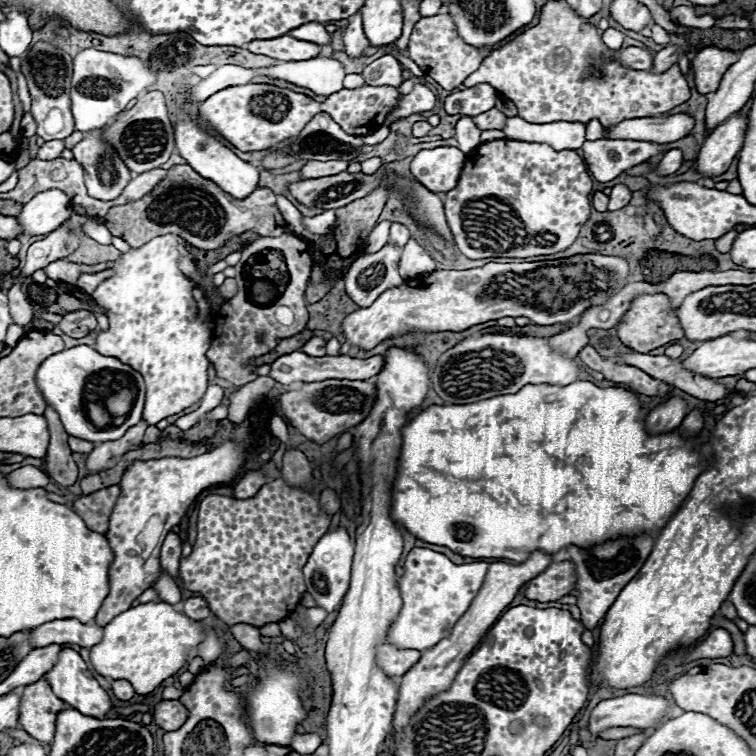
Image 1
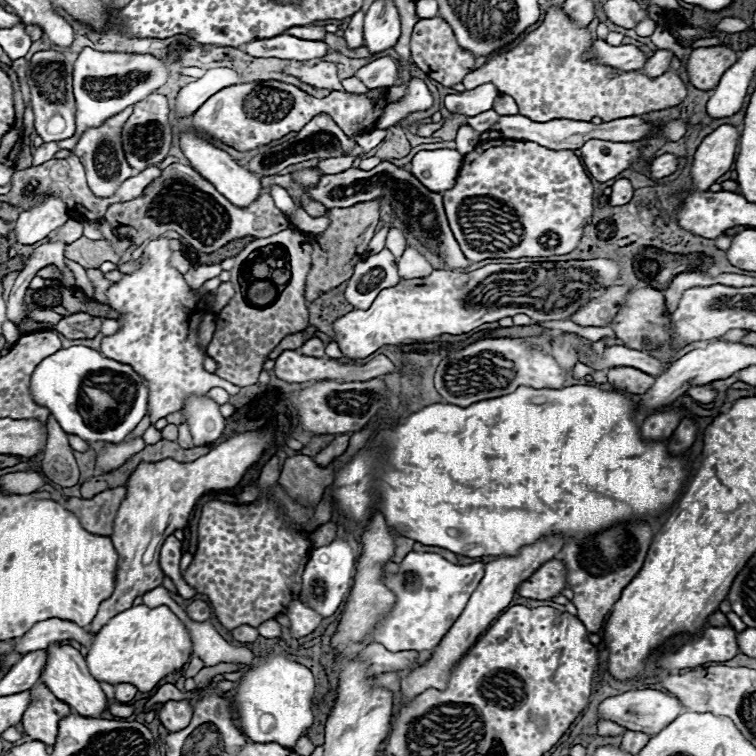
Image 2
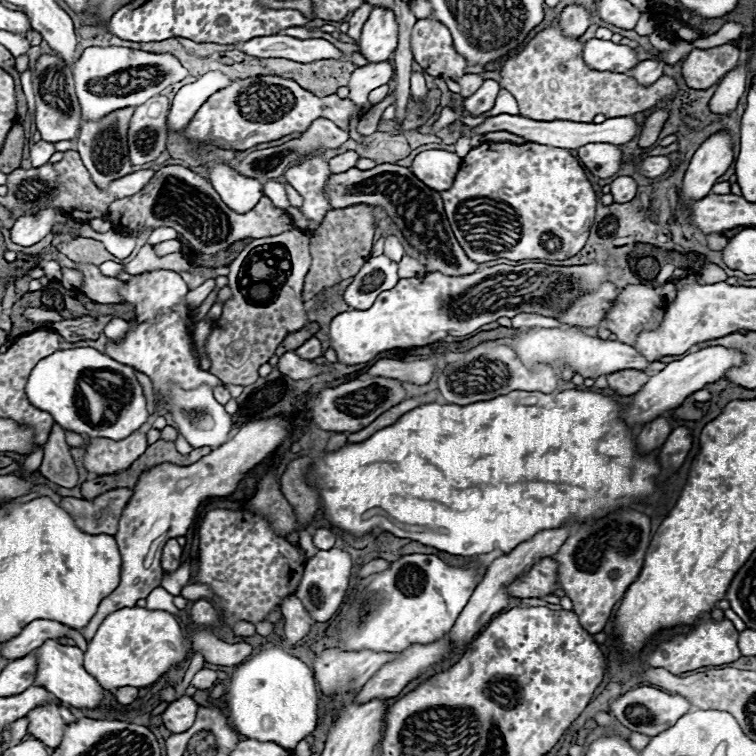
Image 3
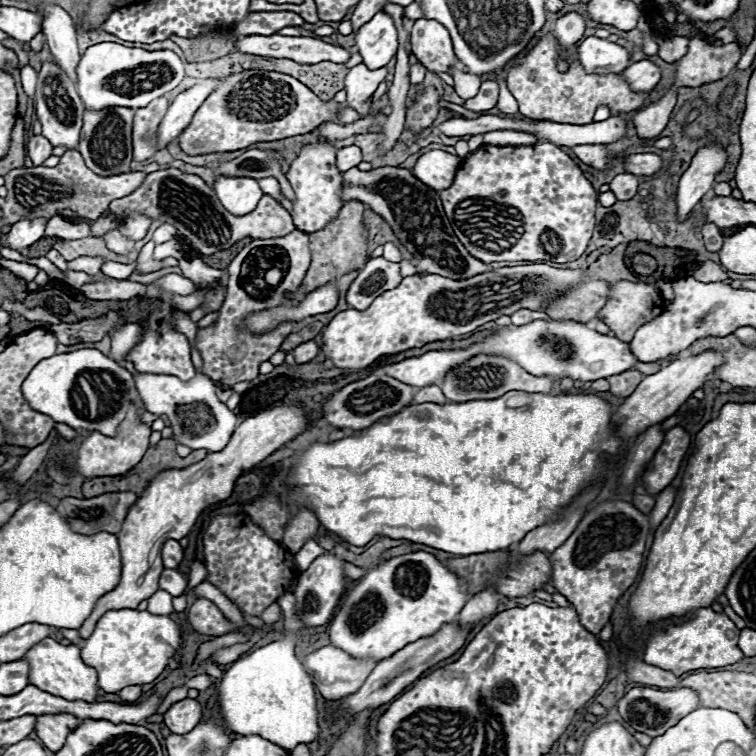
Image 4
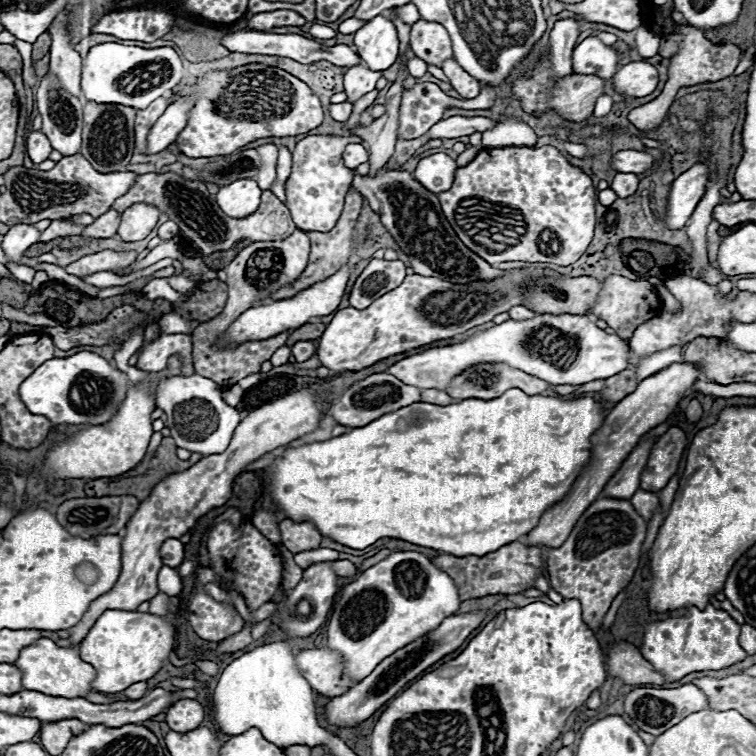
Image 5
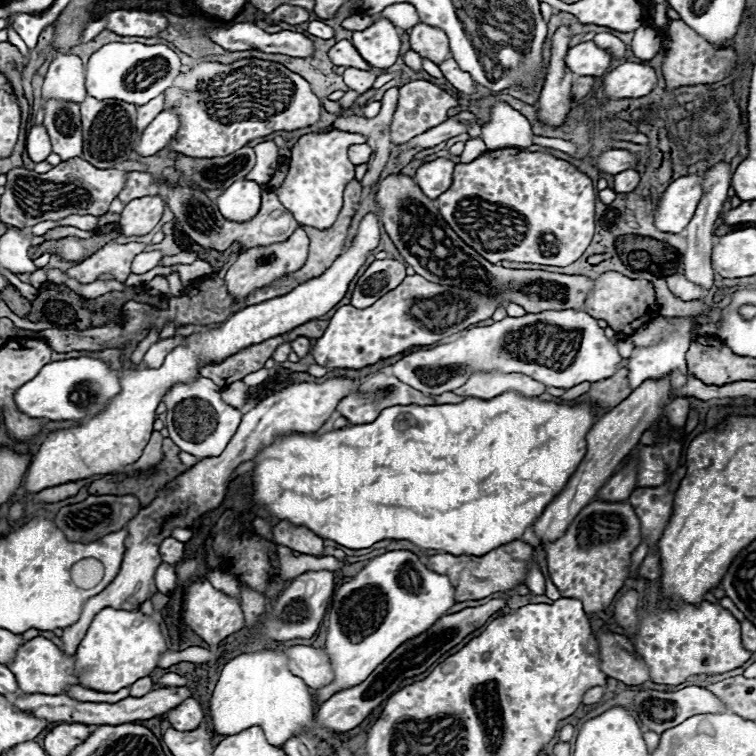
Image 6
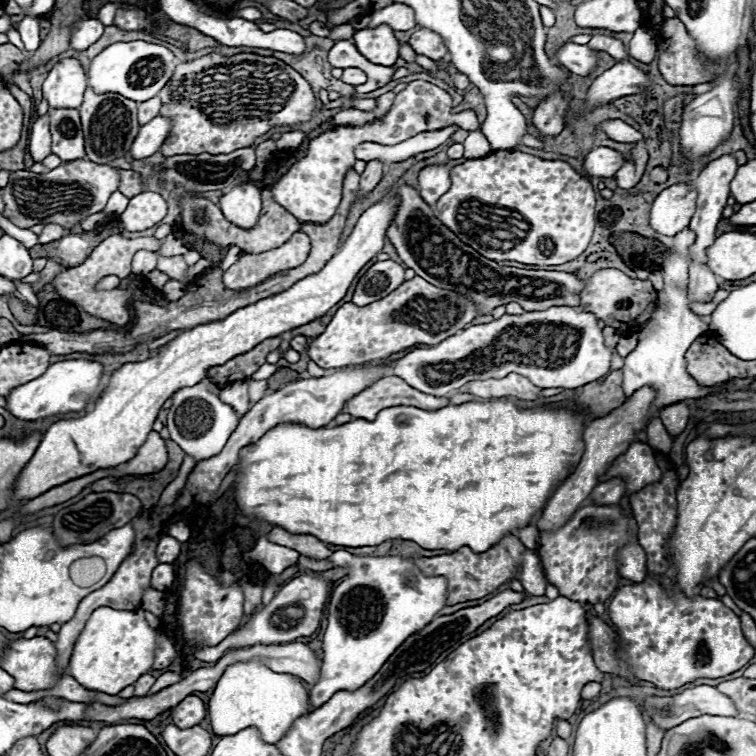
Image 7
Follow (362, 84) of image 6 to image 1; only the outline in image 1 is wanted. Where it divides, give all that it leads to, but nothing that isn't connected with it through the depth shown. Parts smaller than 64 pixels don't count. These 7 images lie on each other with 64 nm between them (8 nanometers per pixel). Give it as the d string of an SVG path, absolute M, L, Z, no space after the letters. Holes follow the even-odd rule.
M386 54L386 56L374 60L370 66L364 68L362 76L364 76L366 84L394 84L398 88L404 82L402 66L392 54Z

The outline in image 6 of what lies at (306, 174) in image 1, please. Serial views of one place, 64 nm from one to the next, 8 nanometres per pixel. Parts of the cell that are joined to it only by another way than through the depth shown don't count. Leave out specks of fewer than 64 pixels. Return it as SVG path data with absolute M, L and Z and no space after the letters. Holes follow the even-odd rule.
M352 144L352 146L348 148L348 158L350 158L350 162L352 162L354 166L368 162L368 160L370 160L370 154L372 154L372 150L370 150L368 144Z

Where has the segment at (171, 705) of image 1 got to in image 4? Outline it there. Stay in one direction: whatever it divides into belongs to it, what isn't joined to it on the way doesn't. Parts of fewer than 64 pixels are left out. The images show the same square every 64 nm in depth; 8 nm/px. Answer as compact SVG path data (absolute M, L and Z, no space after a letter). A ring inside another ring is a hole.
M184 698L168 708L168 712L164 714L164 724L174 734L184 734L184 732L190 732L190 728L198 724L200 716L202 716L200 704L192 698Z

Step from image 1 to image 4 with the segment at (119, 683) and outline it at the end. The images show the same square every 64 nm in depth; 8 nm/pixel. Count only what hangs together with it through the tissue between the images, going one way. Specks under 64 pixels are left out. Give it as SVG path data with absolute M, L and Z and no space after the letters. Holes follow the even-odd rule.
M126 686L126 688L122 688L120 692L116 692L118 696L120 696L120 700L122 702L134 702L134 700L138 700L140 698L140 694L142 694L142 686Z

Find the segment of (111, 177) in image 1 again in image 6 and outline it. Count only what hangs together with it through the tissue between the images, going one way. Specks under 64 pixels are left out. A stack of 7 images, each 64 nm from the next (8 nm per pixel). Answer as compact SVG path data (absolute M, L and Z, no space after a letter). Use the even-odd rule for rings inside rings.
M86 96L86 100L80 104L80 110L82 110L82 130L84 130L82 158L102 170L114 168L118 162L128 160L138 140L136 106L126 104L122 100L94 100L92 96Z

